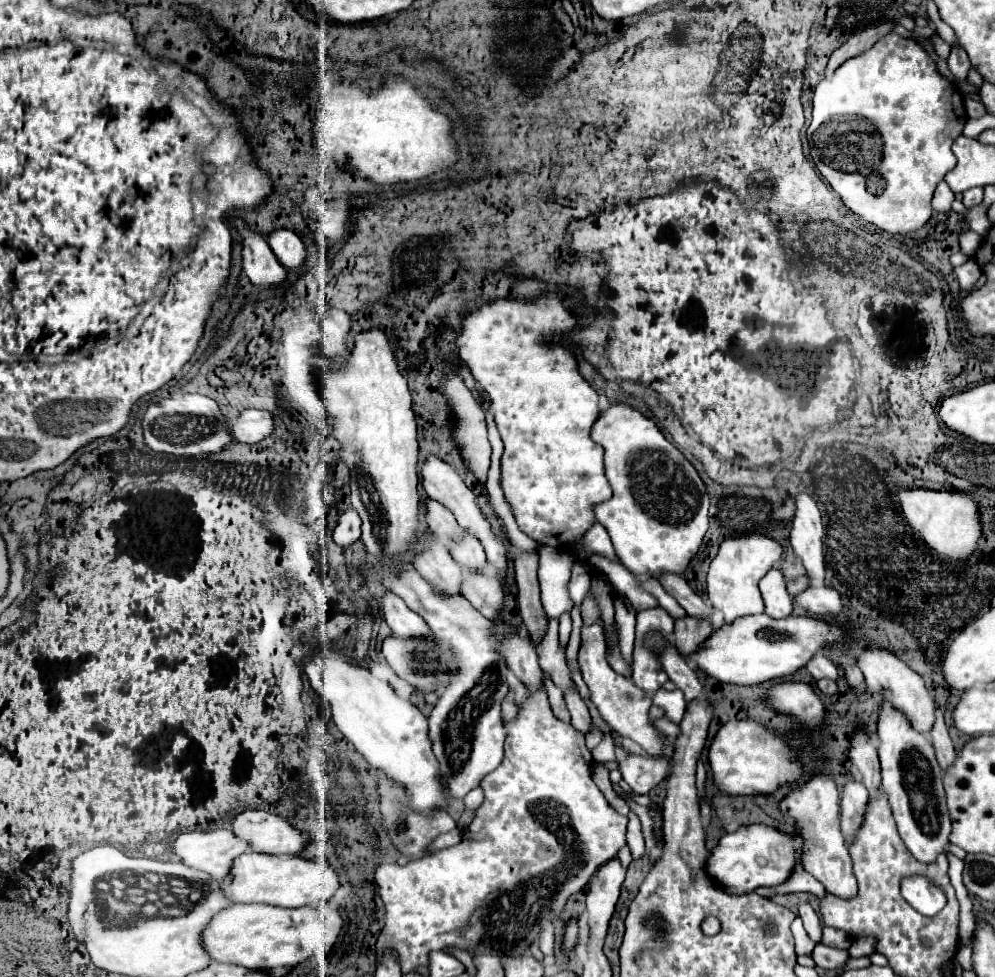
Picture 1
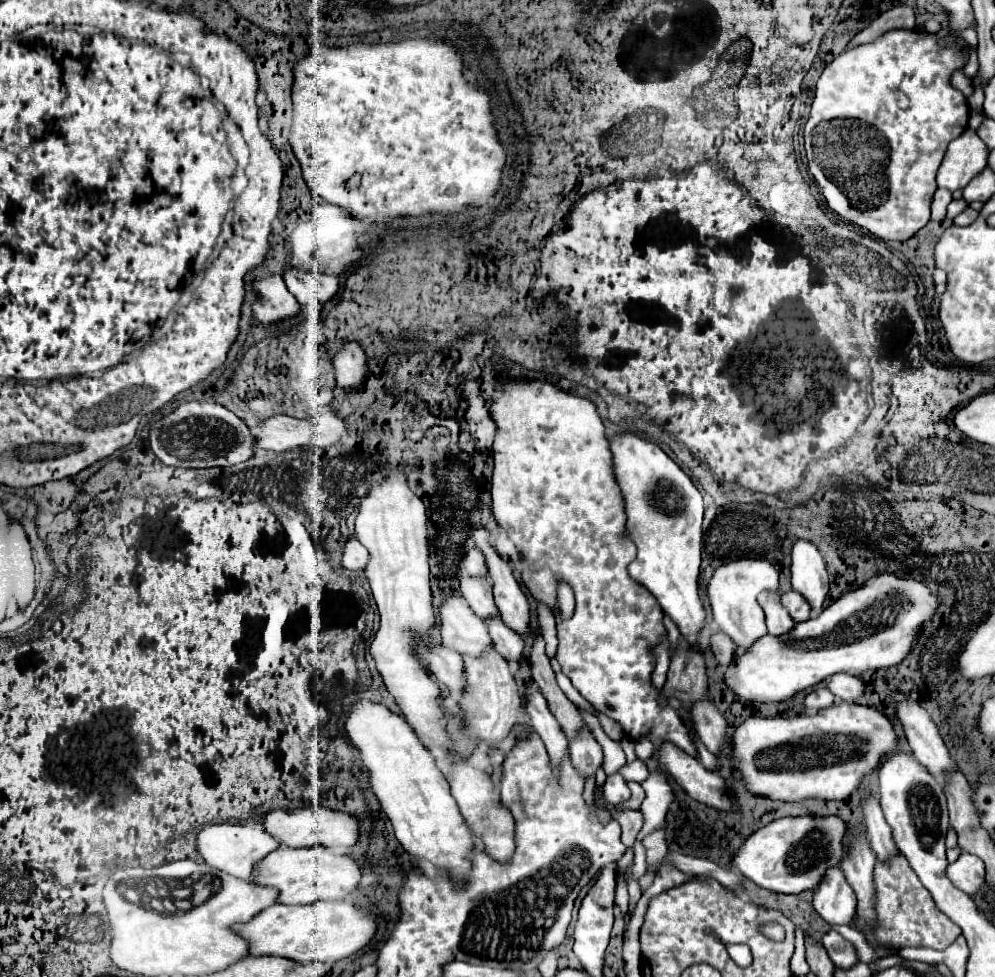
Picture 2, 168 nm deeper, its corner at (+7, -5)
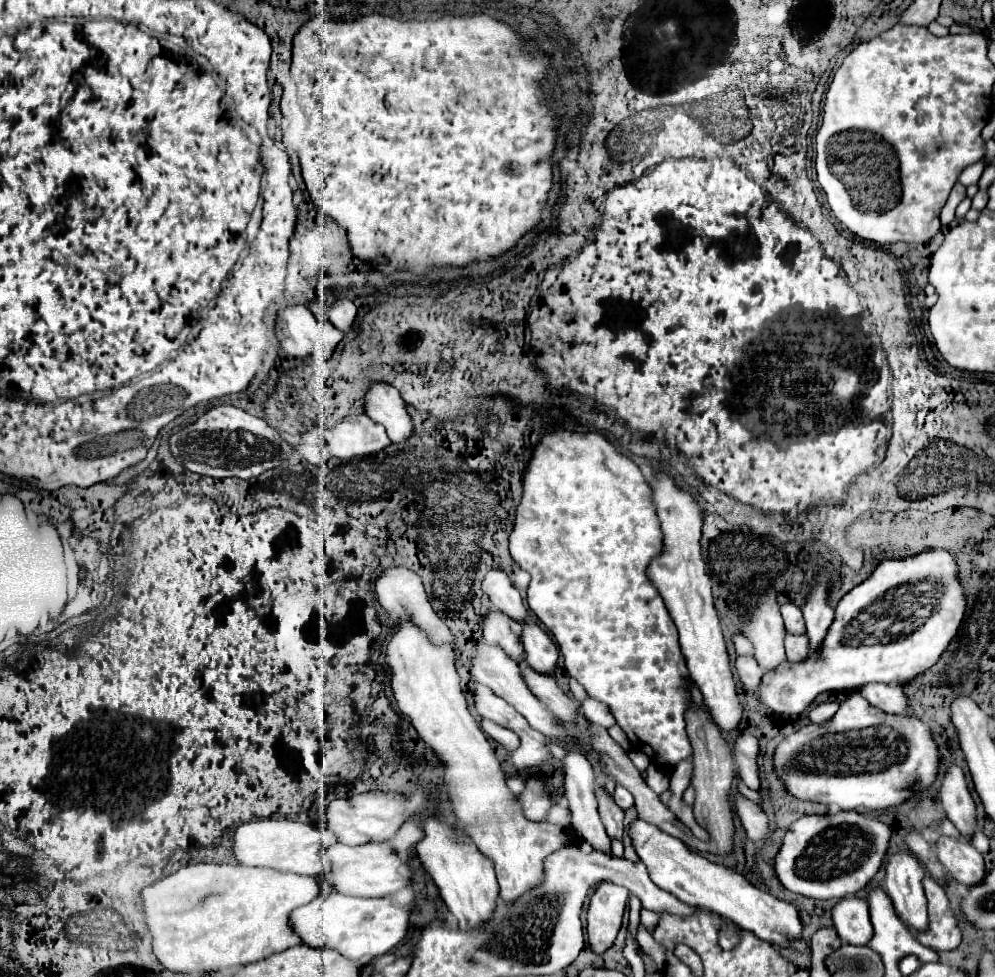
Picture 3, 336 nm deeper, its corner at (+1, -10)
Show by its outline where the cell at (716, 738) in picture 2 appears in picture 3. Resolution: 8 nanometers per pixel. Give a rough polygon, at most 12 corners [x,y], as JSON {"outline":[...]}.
{"outline":[[741,733],[733,741],[737,775],[759,789],[757,739]]}

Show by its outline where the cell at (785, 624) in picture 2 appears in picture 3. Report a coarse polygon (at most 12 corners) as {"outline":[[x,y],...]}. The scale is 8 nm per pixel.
{"outline":[[785,631],[789,661],[803,661],[809,653],[807,635]]}

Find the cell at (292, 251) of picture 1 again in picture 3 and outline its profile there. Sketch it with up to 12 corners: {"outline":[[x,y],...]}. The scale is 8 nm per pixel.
{"outline":[[333,301],[329,321],[343,333],[351,329],[357,307],[353,301]]}

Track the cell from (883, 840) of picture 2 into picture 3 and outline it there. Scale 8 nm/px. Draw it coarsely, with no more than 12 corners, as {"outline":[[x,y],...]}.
{"outline":[[887,855],[885,889],[901,921],[927,927],[923,867]]}

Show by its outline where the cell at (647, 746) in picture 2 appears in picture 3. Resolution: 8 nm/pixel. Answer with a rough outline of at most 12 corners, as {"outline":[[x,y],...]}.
{"outline":[[642,751],[628,755],[640,773],[645,773],[652,760]]}

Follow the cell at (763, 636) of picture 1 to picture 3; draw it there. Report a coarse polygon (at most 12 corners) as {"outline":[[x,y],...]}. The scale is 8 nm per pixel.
{"outline":[[947,551],[883,561],[817,651],[755,695],[799,715],[825,691],[927,671],[965,613]]}

